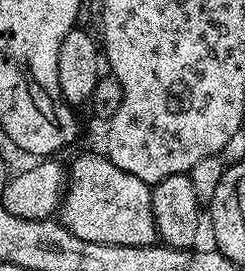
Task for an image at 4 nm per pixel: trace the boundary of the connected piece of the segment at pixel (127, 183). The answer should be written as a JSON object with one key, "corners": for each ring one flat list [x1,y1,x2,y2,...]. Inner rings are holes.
{"corners":[[87,152,84,156,79,156,72,162,71,168,67,172,67,183,62,201,59,205,57,219,60,224,64,224,73,234,77,234,77,238,85,238,85,242,105,242,109,246,145,246,146,244,154,244,157,240,155,231,155,223,153,222,153,202,151,201,151,185,141,182,141,178,133,178,133,174,125,174,125,170,121,170,121,166,113,166,113,162,108,160,106,155,99,154,94,156,93,153]]}

